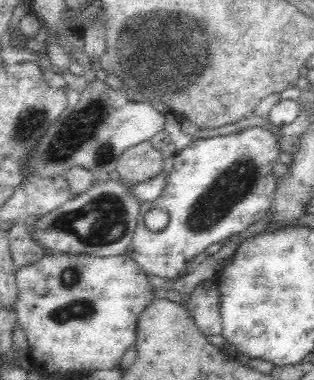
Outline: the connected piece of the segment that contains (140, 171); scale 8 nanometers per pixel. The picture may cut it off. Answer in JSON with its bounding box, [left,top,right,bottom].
[117,140,164,184]

